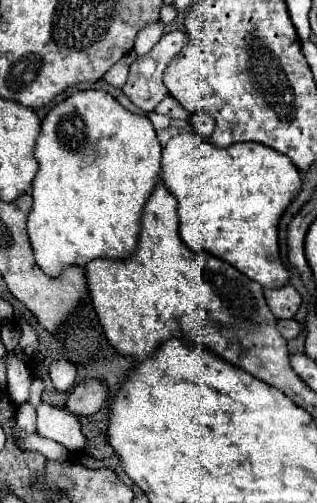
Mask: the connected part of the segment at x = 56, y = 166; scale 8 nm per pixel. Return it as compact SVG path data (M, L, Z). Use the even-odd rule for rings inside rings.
M77 90L69 98L65 98L57 106L53 106L47 112L47 116L43 118L41 132L39 132L39 138L37 138L37 144L35 144L35 158L39 162L39 170L37 170L37 174L33 178L33 184L31 184L33 206L31 206L29 216L27 216L27 236L29 236L31 248L33 248L35 262L43 268L45 274L57 276L63 270L63 266L69 266L69 264L85 266L89 260L101 258L101 256L125 258L127 254L131 254L135 250L137 234L139 234L139 222L141 222L141 212L143 212L143 206L145 206L153 186L159 180L159 170L161 170L161 144L159 144L159 140L155 136L155 128L153 128L153 124L149 122L147 116L139 116L139 114L129 112L127 108L123 108L105 90Z

